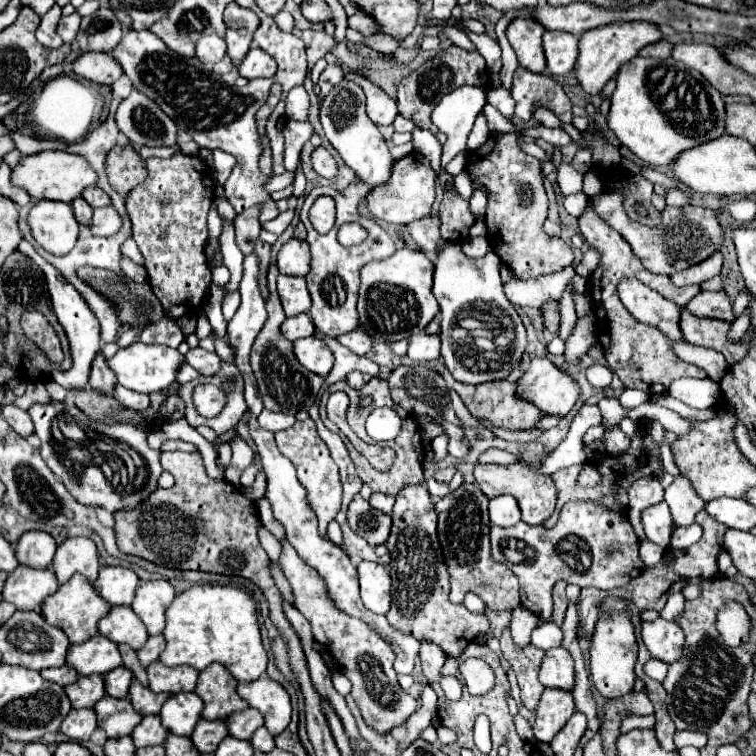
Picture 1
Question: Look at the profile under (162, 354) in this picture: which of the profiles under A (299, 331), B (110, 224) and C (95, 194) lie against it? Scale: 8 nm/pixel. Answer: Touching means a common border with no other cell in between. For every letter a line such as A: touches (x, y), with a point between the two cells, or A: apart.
A: apart
B: apart
C: apart

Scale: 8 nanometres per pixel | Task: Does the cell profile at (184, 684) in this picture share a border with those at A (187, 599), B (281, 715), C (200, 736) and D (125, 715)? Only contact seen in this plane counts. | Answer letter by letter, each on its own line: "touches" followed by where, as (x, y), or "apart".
A: touches (178, 665)
B: apart
C: apart
D: apart

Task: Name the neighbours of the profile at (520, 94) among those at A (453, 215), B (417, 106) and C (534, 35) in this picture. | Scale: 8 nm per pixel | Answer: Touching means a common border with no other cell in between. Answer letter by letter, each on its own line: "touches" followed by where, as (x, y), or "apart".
A: apart
B: apart
C: touches (532, 71)

